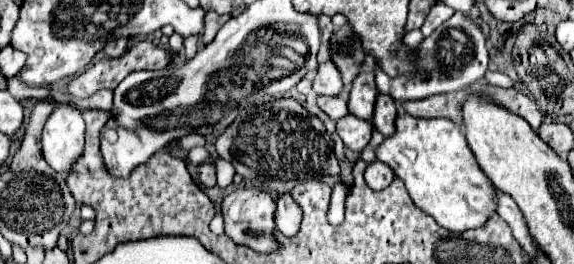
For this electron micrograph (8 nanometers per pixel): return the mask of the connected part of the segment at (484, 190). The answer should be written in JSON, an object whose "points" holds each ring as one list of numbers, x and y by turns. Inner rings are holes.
{"points":[[403,112,397,116,395,134,385,138,375,154,377,160,365,170,365,182,373,190,383,190,395,176,401,178,411,200,423,212,433,216,439,226,453,232,463,232,483,226,487,218,495,214,493,186,477,166,461,128,451,120,417,118]]}

